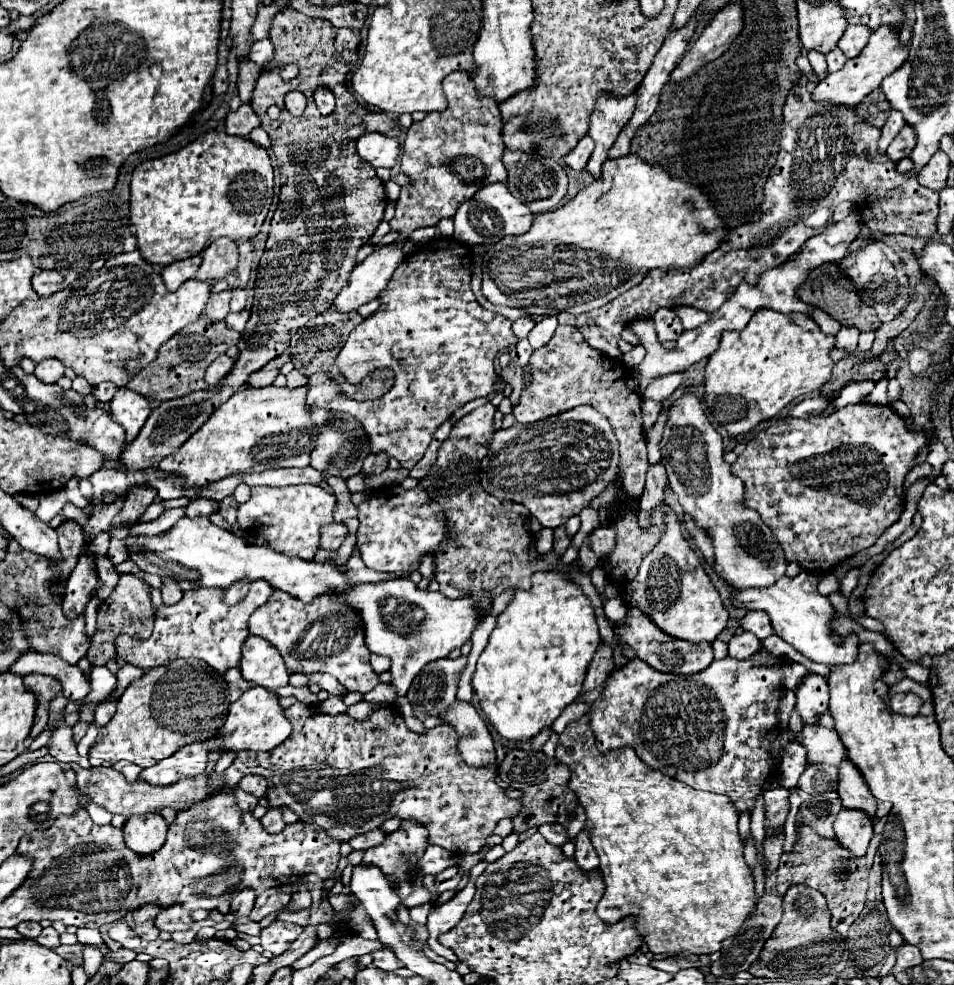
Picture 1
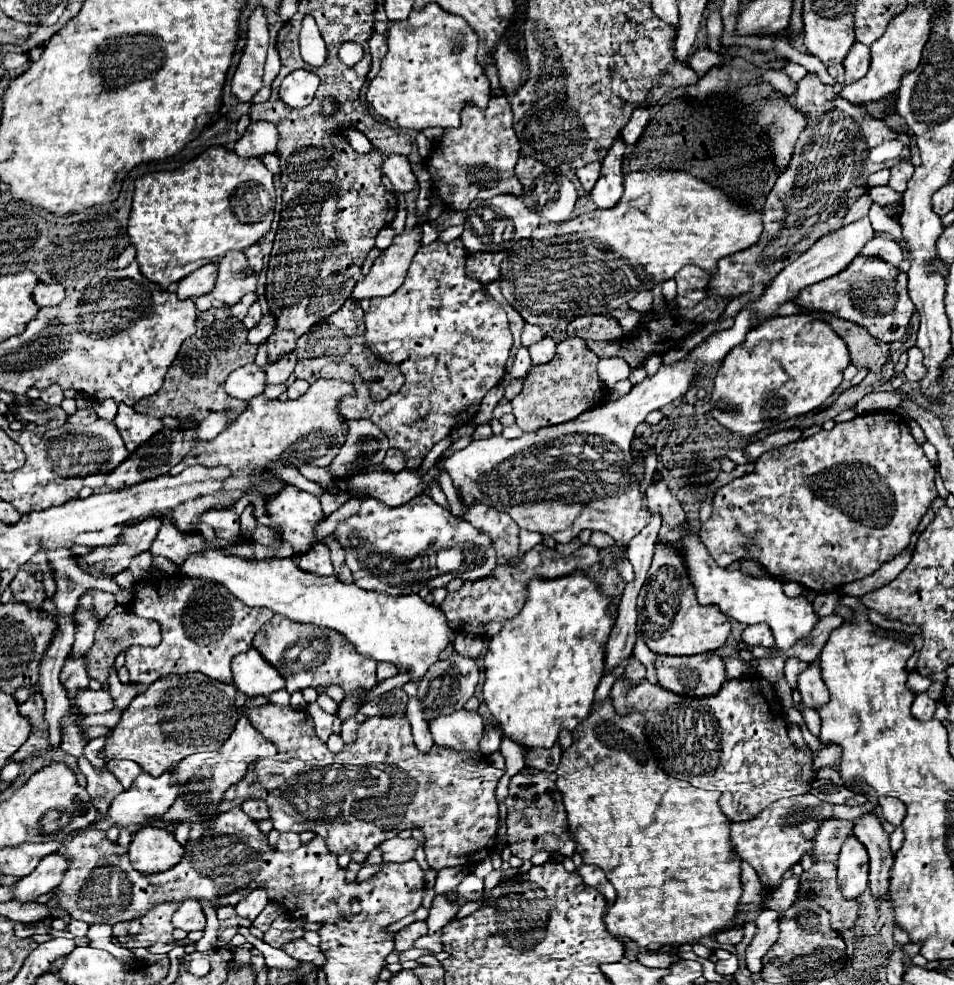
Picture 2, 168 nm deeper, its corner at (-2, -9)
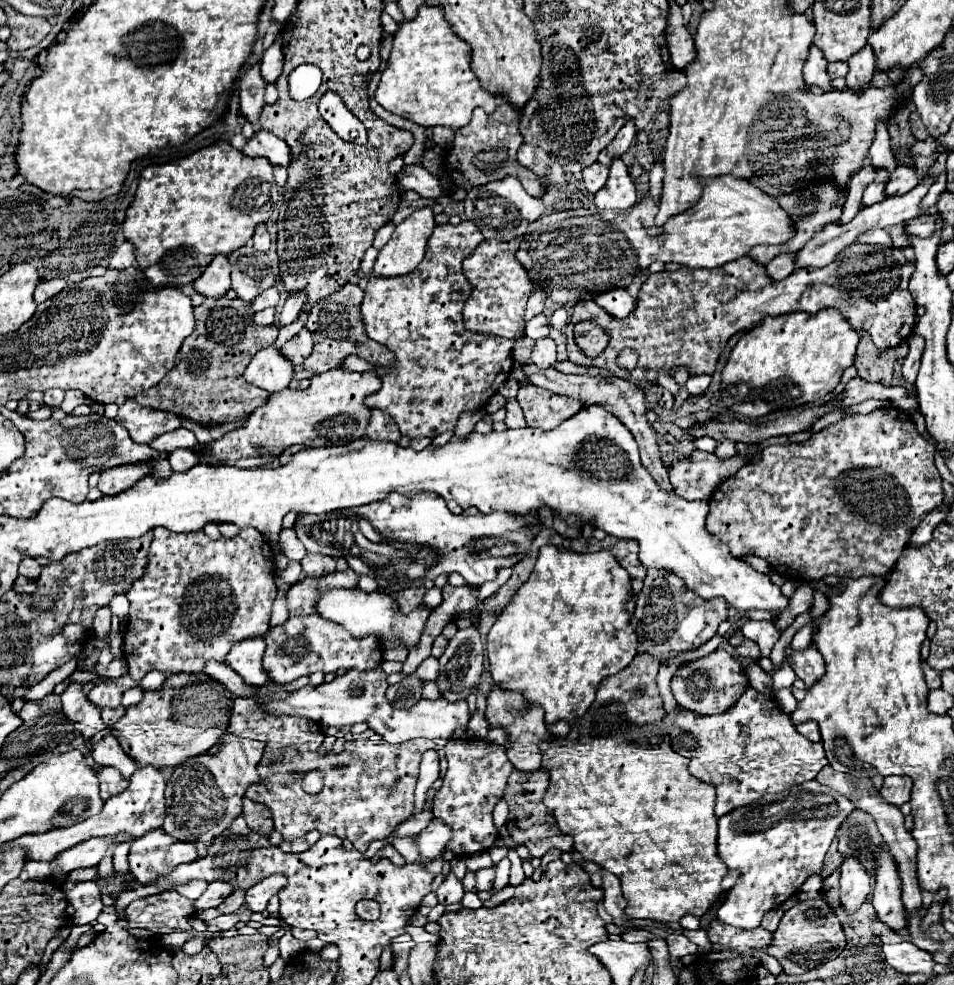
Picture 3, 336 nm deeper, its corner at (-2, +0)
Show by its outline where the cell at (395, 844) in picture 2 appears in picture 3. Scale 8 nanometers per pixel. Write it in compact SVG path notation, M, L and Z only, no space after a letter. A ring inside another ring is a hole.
M432 819L432 823L422 833L414 835L412 841L418 847L422 859L424 857L434 859L434 857L440 857L444 853L444 847L450 841L450 837L452 837L450 827L438 819Z

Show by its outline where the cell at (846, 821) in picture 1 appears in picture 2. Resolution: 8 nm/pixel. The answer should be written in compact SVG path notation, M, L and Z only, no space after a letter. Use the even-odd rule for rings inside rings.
M848 836L838 858L838 886L846 900L856 900L868 888L868 856L854 836Z

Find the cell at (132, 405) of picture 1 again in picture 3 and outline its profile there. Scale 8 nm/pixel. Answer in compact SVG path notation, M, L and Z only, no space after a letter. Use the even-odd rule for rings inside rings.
M128 399L124 405L120 405L116 421L128 429L134 443L150 443L150 439L180 427L178 415L150 407L140 407L134 399Z

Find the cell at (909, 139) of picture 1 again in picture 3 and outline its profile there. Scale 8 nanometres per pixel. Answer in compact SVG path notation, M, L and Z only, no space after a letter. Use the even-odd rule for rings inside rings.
M898 163L898 167L890 173L890 181L886 183L886 195L904 195L912 191L918 181L920 179L914 167Z

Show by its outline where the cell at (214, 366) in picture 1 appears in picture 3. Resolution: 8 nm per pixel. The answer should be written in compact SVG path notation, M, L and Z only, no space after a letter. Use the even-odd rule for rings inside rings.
M266 347L256 353L244 371L244 379L268 393L276 393L288 387L294 373L294 365L282 357L274 347Z

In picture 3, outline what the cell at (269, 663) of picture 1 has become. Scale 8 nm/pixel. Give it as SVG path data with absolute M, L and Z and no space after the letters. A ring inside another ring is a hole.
M262 637L244 639L242 643L236 643L230 653L226 655L226 663L244 679L248 685L266 685L270 675L262 667L262 653L266 645Z

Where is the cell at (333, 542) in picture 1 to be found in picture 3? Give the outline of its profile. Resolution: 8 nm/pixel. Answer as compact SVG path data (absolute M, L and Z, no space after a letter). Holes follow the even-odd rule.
M308 553L302 559L302 571L310 577L324 577L328 573L336 571L336 561L328 555L320 555L320 553Z

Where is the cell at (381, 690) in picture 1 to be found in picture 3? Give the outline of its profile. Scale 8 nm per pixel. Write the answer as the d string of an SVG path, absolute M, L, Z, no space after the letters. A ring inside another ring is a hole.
M408 675L404 681L390 685L386 689L386 699L390 699L394 707L408 709L420 701L420 689L422 689L422 681L416 675Z

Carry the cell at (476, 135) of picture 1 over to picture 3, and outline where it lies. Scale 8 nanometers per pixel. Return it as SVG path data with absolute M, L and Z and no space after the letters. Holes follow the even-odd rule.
M508 101L498 105L494 113L486 113L484 109L478 107L472 113L472 121L466 127L456 131L452 147L448 149L448 155L446 155L446 169L454 175L454 181L458 181L456 185L462 187L464 191L470 191L476 185L484 185L512 175L520 179L528 195L540 197L544 191L540 181L536 179L534 173L528 173L528 169L522 167L516 159L516 151L520 149L522 143L524 141L518 131L518 111Z

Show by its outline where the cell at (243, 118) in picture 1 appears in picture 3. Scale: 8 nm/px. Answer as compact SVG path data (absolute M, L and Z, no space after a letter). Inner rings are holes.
M264 129L254 133L254 137L246 141L242 151L248 157L266 157L272 165L284 165L286 167L292 161L290 147L282 139L278 139L276 135L270 135Z

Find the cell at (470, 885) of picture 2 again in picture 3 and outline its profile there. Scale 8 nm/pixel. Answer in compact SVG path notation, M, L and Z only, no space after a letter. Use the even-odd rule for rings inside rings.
M494 867L476 871L476 891L490 891L494 883Z

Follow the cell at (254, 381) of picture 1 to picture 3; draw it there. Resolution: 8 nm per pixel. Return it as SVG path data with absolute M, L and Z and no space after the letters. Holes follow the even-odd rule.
M304 327L298 335L294 335L280 351L286 355L286 359L290 359L290 363L294 365L302 365L304 359L312 353L312 333Z

